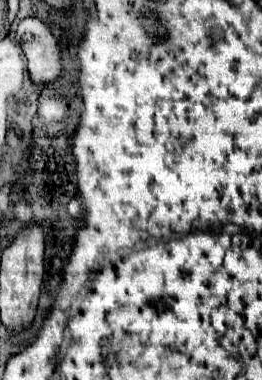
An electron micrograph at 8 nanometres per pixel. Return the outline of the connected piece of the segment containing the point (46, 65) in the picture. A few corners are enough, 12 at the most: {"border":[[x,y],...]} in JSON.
{"border":[[37,17],[19,23],[17,41],[33,83],[61,73],[61,51]]}

